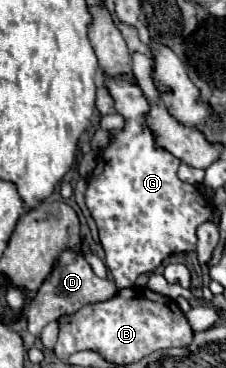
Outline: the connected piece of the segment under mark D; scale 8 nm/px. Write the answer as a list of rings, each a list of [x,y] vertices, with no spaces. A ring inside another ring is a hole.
[[[65,250],[59,258],[59,264],[55,266],[55,270],[51,272],[51,276],[45,280],[45,284],[39,288],[37,296],[33,298],[31,306],[29,306],[29,332],[33,336],[39,336],[41,330],[57,320],[63,314],[71,314],[77,312],[81,306],[91,304],[91,302],[101,302],[101,300],[109,300],[113,298],[117,292],[117,286],[111,280],[103,280],[97,278],[91,270],[91,266],[87,264],[87,260],[83,258],[83,254]]]

